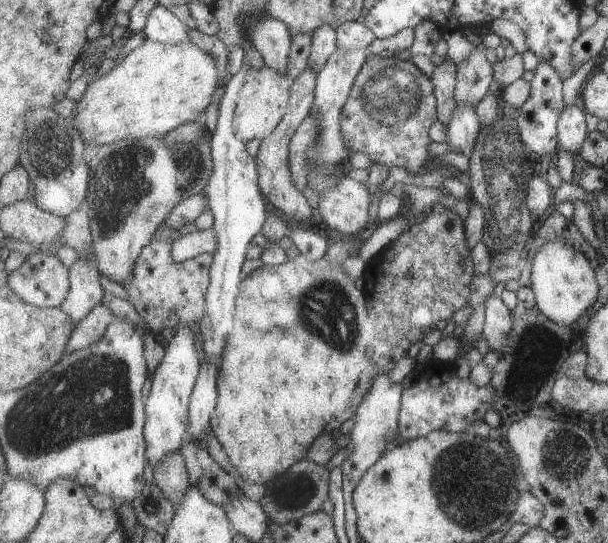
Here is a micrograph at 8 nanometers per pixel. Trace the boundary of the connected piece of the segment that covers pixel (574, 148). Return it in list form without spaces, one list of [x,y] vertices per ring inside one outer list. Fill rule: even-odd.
[[[566,104],[561,112],[561,118],[558,123],[559,145],[574,155],[575,159],[579,157],[579,150],[587,140],[587,120],[585,120],[586,111],[580,104]]]

